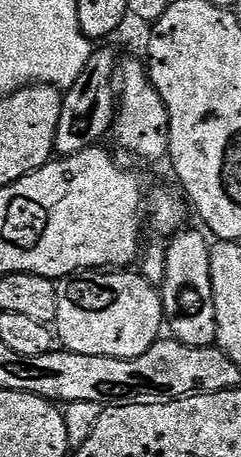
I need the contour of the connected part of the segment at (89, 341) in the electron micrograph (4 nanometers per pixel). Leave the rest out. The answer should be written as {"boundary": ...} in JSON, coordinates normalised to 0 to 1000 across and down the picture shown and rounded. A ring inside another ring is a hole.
{"boundary":[[[361,591],[237,615],[232,696],[220,716],[253,759],[282,770],[564,783],[680,726],[672,641],[556,591]]]}

